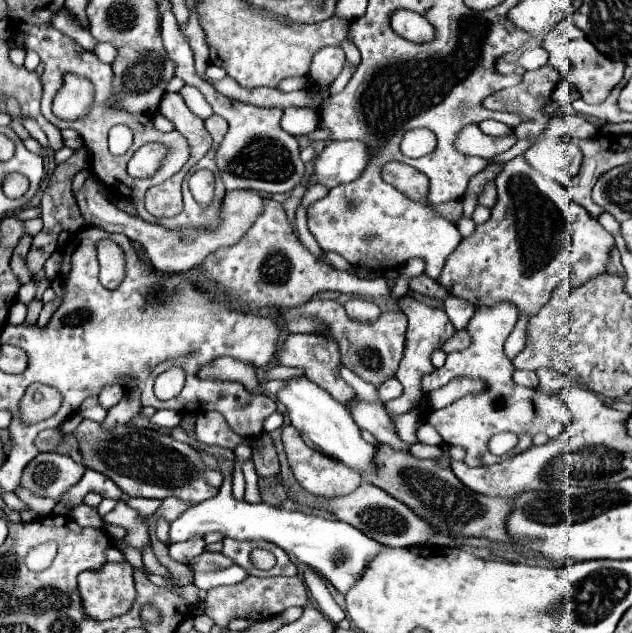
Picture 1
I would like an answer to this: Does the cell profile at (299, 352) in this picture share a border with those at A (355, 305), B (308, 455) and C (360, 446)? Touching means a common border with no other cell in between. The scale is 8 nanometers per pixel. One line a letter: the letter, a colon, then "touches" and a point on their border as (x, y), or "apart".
A: apart
B: apart
C: touches (324, 389)

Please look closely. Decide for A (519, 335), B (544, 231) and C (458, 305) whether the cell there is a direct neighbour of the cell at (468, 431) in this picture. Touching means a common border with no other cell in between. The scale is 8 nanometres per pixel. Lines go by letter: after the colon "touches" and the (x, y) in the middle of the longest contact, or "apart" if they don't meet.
A: touches (507, 338)
B: touches (499, 304)
C: touches (470, 319)

